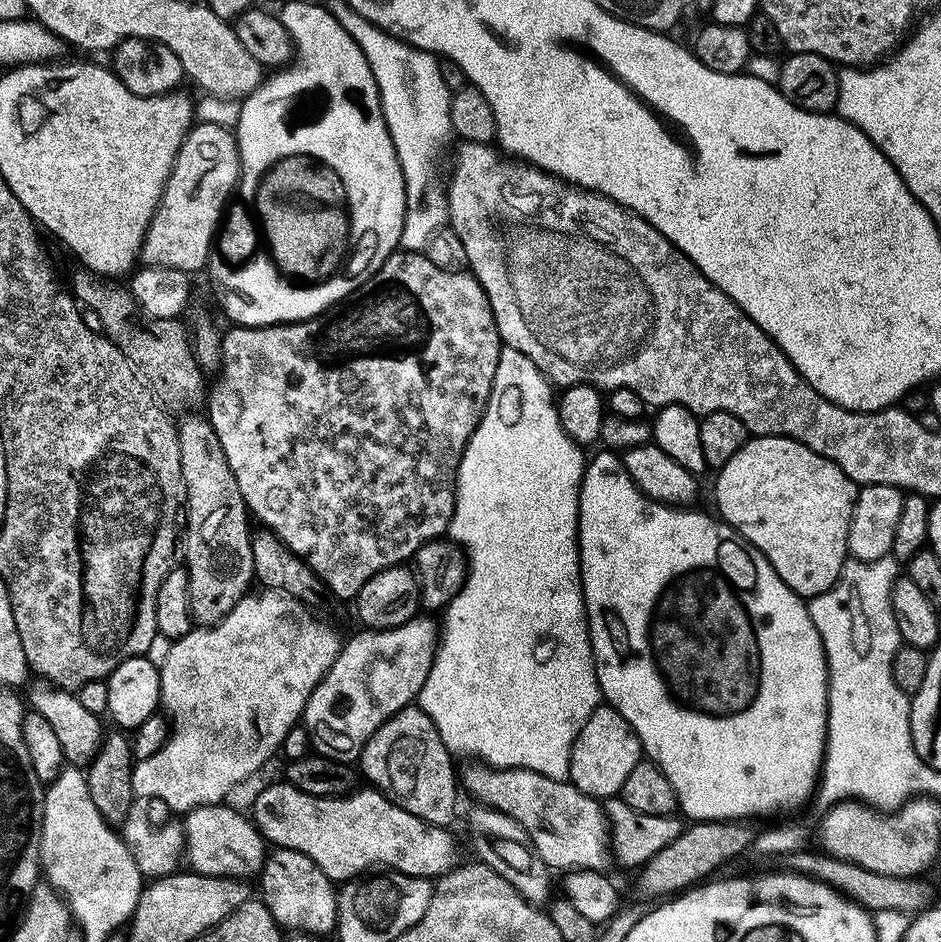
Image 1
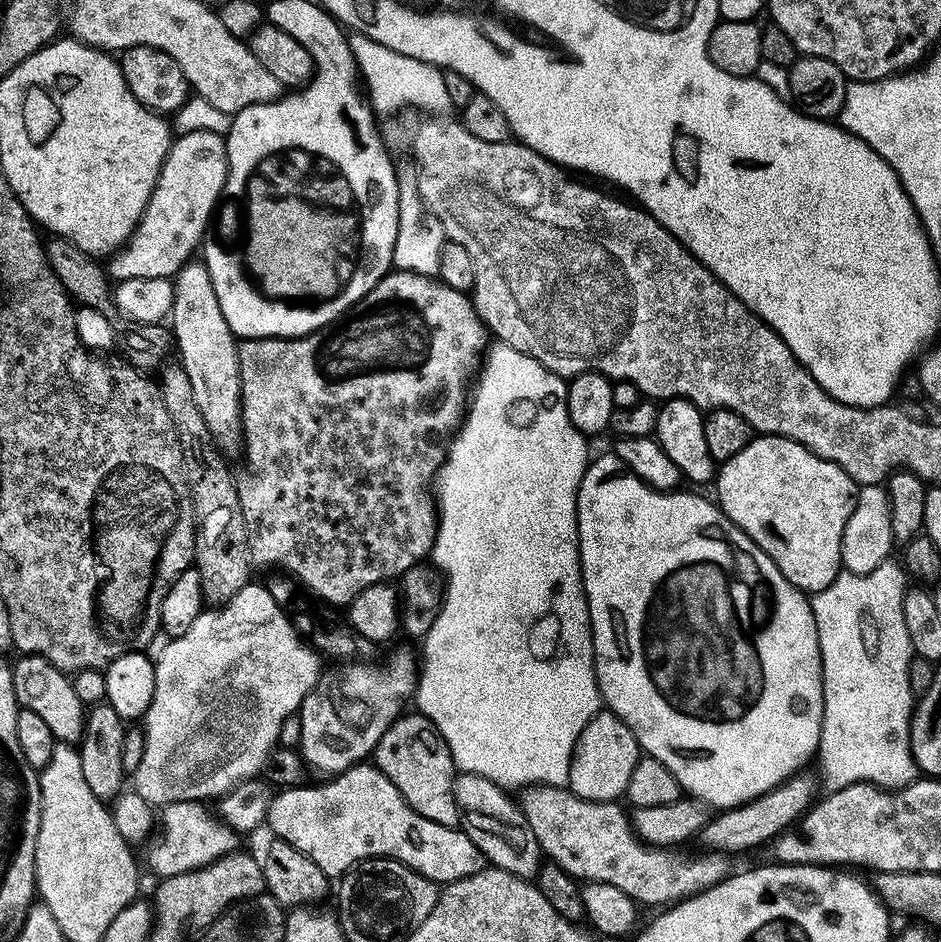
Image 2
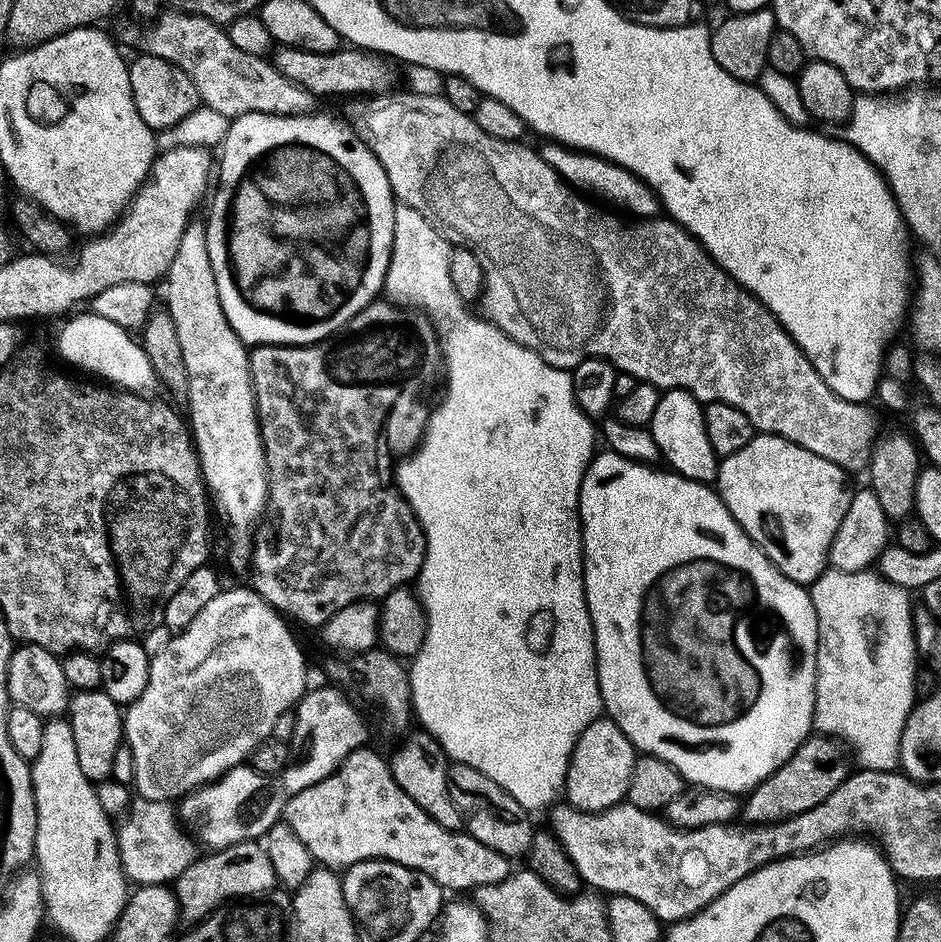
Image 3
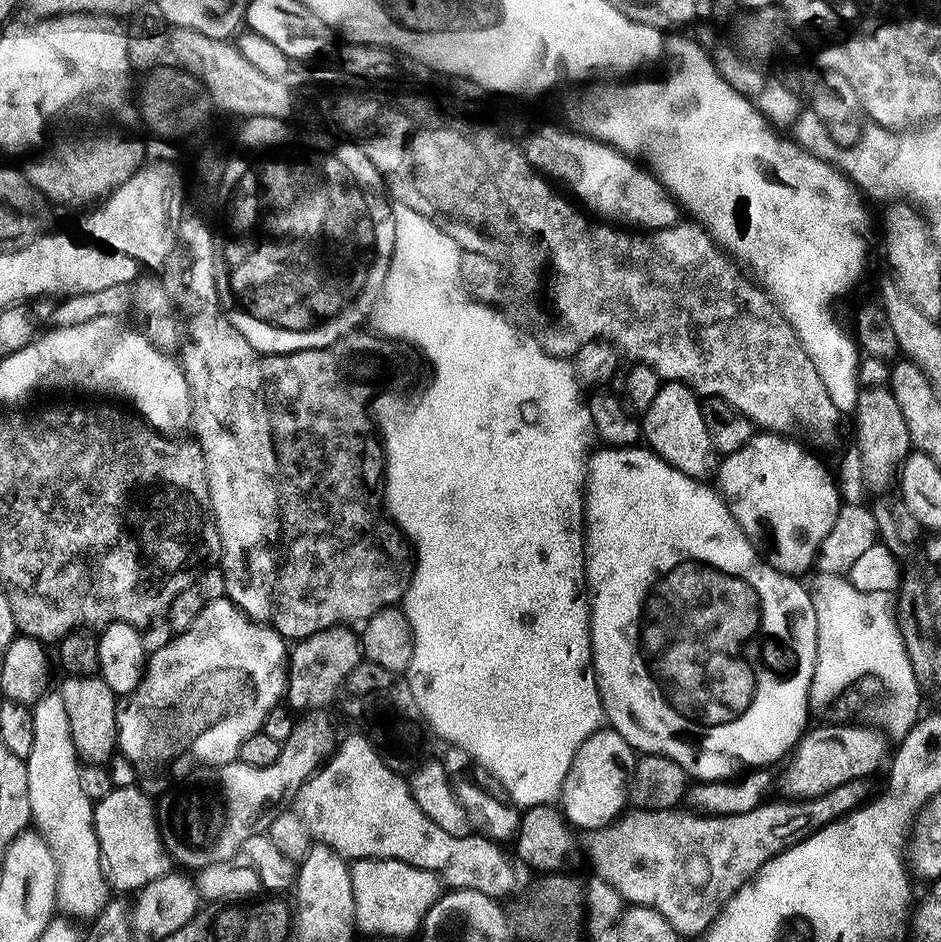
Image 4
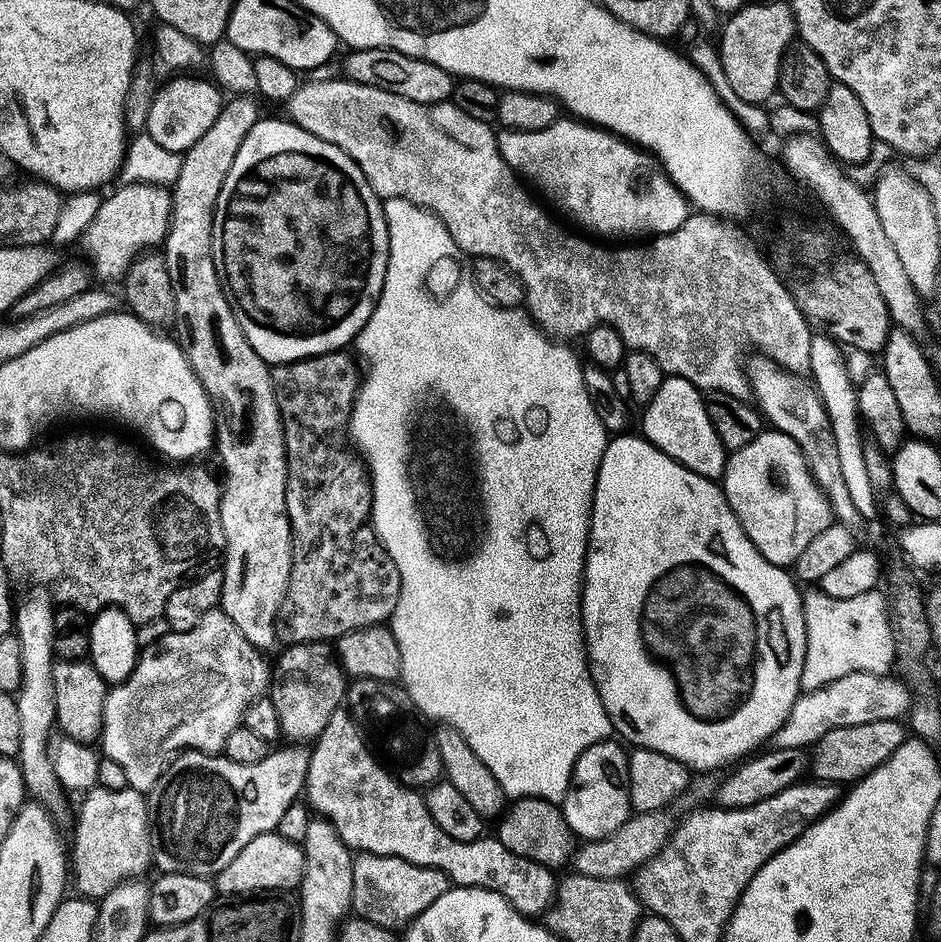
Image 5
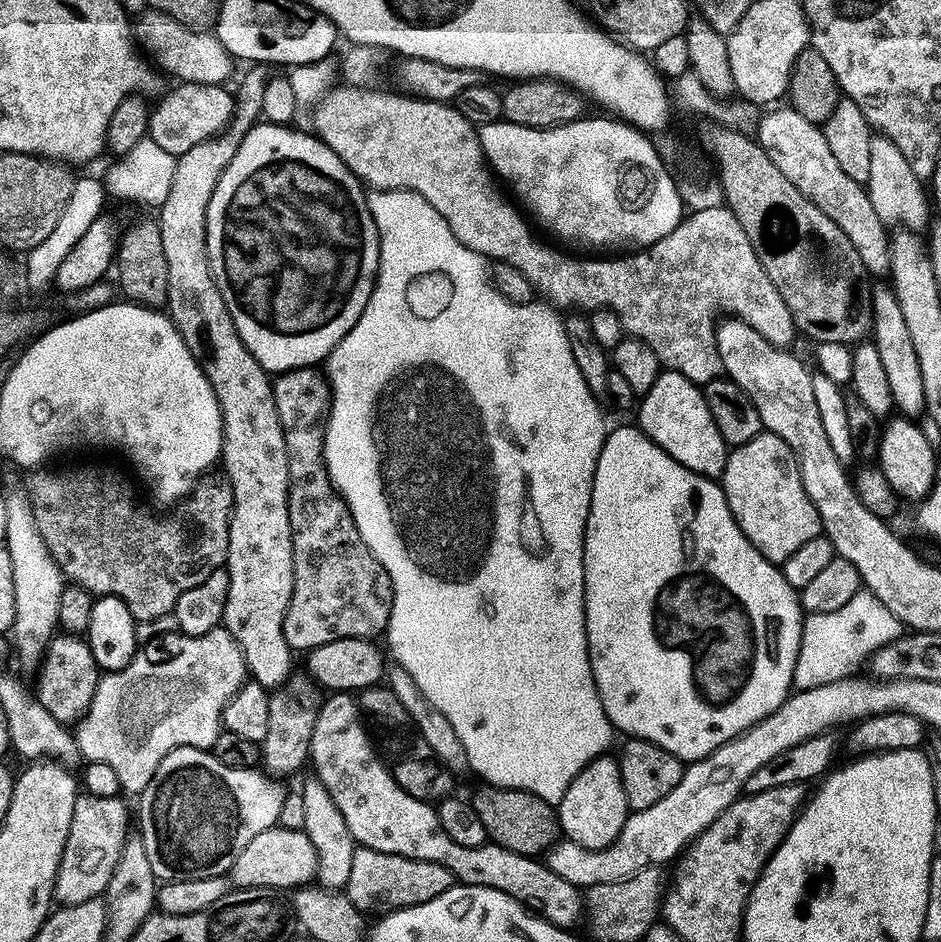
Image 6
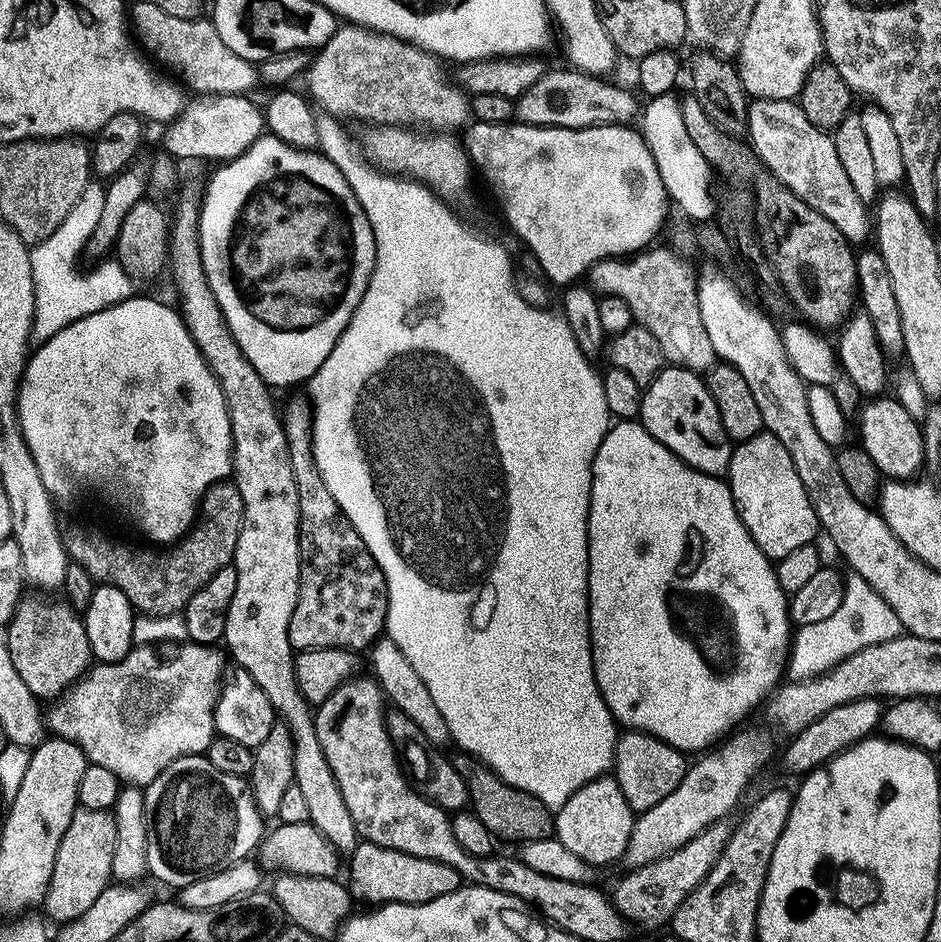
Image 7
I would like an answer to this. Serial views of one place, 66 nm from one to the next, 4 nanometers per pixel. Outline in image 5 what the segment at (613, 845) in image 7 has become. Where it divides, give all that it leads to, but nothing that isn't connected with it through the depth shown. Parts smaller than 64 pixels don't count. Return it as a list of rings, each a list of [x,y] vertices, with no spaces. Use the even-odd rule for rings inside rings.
[[[612,738],[599,740],[594,746],[582,750],[572,771],[568,793],[562,801],[564,817],[573,837],[584,842],[613,836],[633,811],[628,800],[628,752],[623,743],[615,742],[620,743]]]

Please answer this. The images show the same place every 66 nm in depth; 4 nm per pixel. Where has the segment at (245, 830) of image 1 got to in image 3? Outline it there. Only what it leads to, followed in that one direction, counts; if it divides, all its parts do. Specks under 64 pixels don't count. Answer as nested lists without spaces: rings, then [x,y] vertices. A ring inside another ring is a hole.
[[[133,799],[126,815],[119,821],[116,845],[124,874],[136,886],[171,885],[182,870],[189,868],[198,858],[193,837],[178,823],[177,809],[166,800]]]

